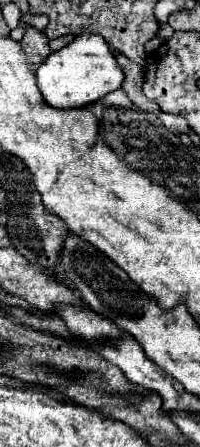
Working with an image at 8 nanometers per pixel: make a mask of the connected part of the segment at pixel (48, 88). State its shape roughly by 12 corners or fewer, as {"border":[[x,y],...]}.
{"border":[[83,33],[35,69],[55,109],[91,105],[125,79],[101,35]]}

